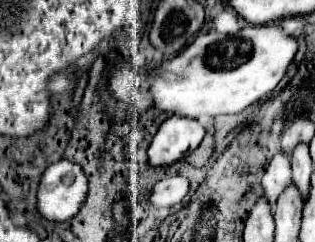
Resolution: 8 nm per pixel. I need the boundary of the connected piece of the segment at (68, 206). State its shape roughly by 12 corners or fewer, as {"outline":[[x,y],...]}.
{"outline":[[52,163],[38,189],[38,211],[68,221],[88,197],[82,167]]}

